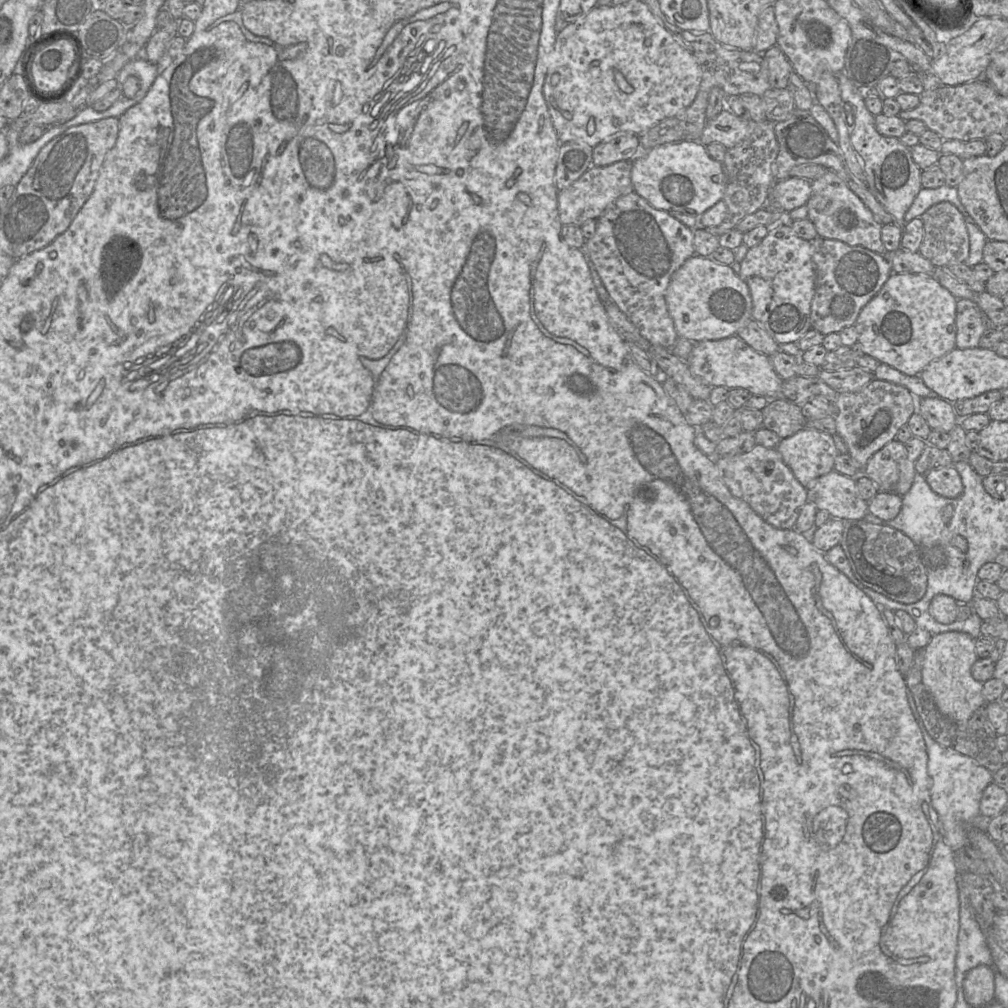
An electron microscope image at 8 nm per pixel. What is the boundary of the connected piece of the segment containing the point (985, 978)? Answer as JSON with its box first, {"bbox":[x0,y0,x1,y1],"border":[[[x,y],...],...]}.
{"bbox":[963,965,994,1007],"border":[[[985,965],[969,970],[963,980],[966,1002],[971,1007],[981,1007],[994,1000],[994,973]]]}

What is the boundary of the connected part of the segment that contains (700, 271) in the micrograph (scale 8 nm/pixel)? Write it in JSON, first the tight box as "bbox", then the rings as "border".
{"bbox":[665,254,753,342],"border":[[[694,254],[672,276],[665,292],[669,314],[673,319],[678,337],[692,342],[720,340],[733,335],[745,327],[752,318],[753,303],[748,285],[737,275],[731,265]]]}

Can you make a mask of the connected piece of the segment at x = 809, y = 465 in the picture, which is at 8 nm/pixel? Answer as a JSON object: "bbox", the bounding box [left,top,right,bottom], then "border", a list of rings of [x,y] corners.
{"bbox":[776,427,839,487],"border":[[[807,427],[781,439],[776,449],[804,487],[834,470],[839,454],[833,436]]]}

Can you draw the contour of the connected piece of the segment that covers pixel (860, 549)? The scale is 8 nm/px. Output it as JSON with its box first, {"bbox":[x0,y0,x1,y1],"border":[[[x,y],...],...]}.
{"bbox":[842,520,928,604],"border":[[[843,520],[842,547],[855,577],[864,586],[893,601],[912,604],[923,598],[927,590],[928,567],[921,550],[903,532],[890,526],[860,520]]]}

